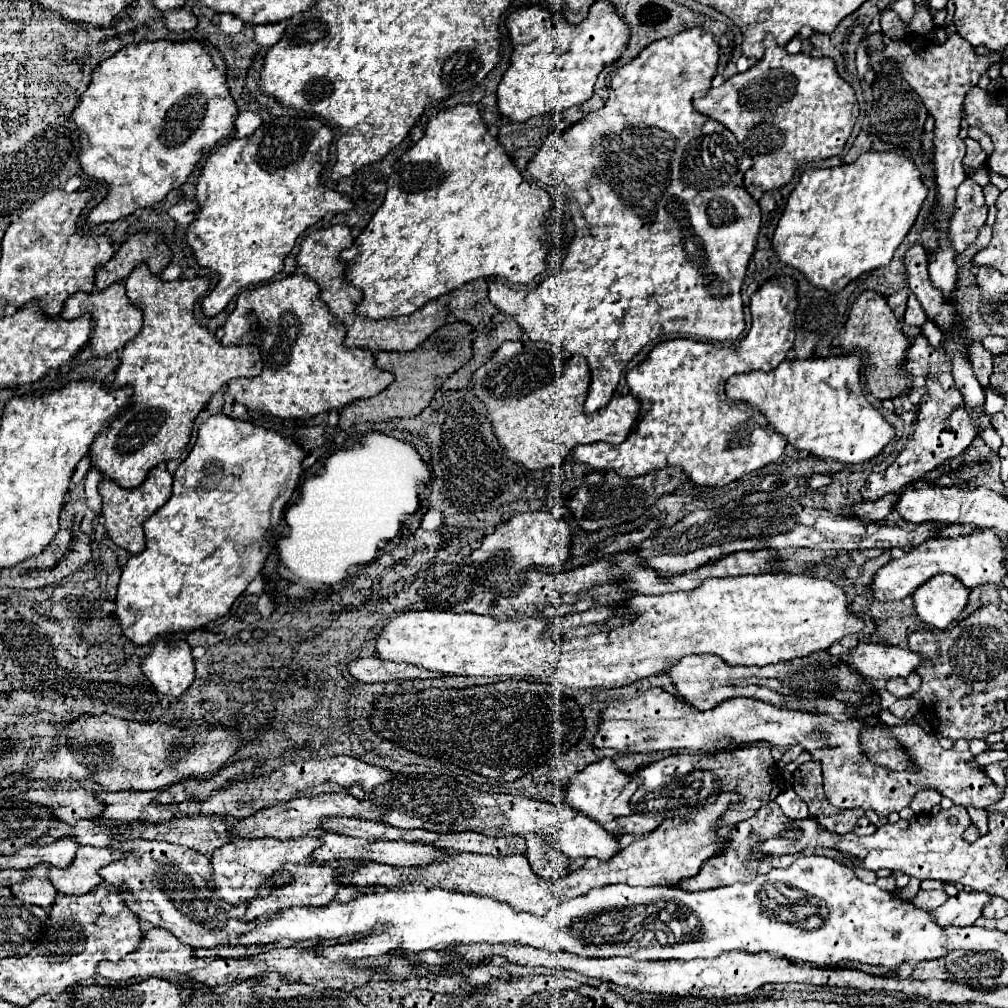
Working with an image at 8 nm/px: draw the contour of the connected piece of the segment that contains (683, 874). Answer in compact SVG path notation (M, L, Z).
M723 792L717 796L717 800L711 806L701 808L683 818L665 820L659 828L655 828L653 832L647 834L649 838L637 838L635 842L631 842L627 848L619 850L606 862L597 858L588 858L582 867L569 873L575 872L577 890L583 890L583 892L575 892L567 900L583 896L593 888L608 884L622 883L629 884L629 886L669 884L669 886L677 886L679 882L697 876L697 872L701 870L705 860L719 856L727 848L729 838L719 834L719 820L731 808L731 804L739 804L739 802L743 802L743 798L739 794Z

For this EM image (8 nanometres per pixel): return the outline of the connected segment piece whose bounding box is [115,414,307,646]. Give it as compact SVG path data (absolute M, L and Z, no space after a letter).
M215 414L211 416L205 424L201 424L199 428L199 436L197 442L193 446L193 450L189 452L189 456L181 462L181 466L177 468L177 472L173 474L173 494L167 500L167 504L163 508L159 508L147 522L145 522L145 540L147 540L147 548L129 558L129 562L123 568L121 574L121 582L119 582L119 592L117 592L117 600L115 600L115 616L121 622L121 628L125 632L125 636L143 646L149 644L155 636L159 634L169 634L169 632L177 632L177 630L195 630L205 626L211 620L217 620L221 616L225 616L229 612L229 608L233 606L233 602L243 594L243 590L249 586L249 582L261 572L267 556L269 556L269 544L265 540L265 532L271 526L271 508L273 502L277 500L277 496L291 496L295 492L295 486L299 484L299 478L303 474L303 460L305 460L307 452L297 444L293 438L283 436L279 432L261 428L261 426L253 426L249 422L225 416L225 414Z

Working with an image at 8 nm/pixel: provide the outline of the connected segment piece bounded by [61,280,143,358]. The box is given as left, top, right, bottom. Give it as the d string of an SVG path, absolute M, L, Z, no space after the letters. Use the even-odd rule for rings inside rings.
M113 282L109 288L105 290L97 290L91 294L85 292L75 292L73 296L69 296L69 300L63 306L61 318L63 320L73 320L77 316L89 314L93 318L93 338L91 338L91 348L95 356L107 356L119 348L123 348L129 340L133 340L139 334L141 328L141 320L143 314L139 310L139 306L135 306L127 294L125 294L125 284L123 282Z

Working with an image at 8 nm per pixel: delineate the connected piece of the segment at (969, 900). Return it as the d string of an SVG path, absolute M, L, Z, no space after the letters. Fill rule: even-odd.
M959 892L949 898L935 912L929 912L931 918L941 926L971 926L983 914L983 908L989 904L991 896L987 892Z

